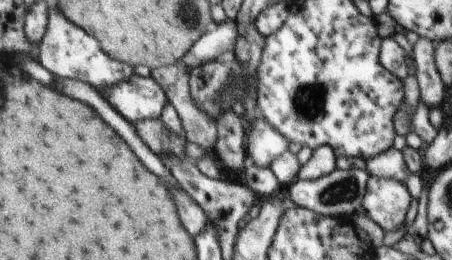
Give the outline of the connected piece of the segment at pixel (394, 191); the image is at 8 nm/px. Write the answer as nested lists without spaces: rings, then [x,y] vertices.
[[[371,175],[362,206],[385,232],[396,232],[405,223],[412,199],[405,183]]]

